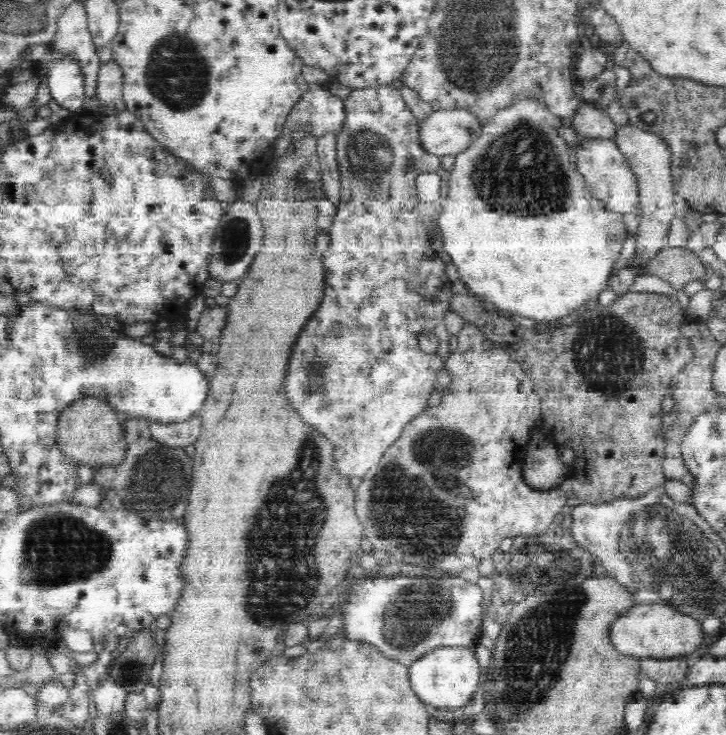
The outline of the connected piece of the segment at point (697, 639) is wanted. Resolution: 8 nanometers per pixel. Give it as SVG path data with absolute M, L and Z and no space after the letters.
M640 603L614 622L611 641L624 654L644 658L669 659L690 655L706 642L702 619L684 614L662 603Z

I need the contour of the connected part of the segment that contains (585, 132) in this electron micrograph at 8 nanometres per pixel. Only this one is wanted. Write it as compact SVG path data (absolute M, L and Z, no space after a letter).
M582 102L575 110L571 127L583 138L614 138L617 127L610 115L596 103Z

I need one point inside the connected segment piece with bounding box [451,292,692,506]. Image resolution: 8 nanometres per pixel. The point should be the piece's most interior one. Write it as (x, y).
(597, 373)

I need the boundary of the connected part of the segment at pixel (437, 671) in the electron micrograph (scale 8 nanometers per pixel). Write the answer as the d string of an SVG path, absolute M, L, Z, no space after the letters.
M442 647L419 658L409 666L412 687L422 702L434 710L456 710L467 706L474 698L484 677L484 670L472 647Z

